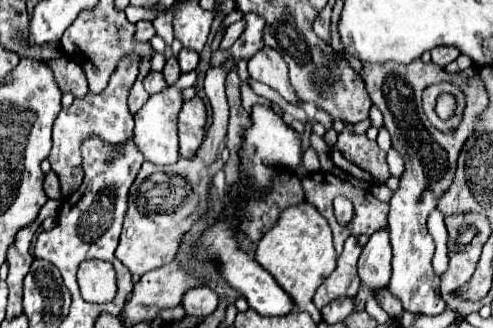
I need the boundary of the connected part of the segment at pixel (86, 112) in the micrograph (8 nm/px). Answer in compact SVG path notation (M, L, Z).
M127 57L123 63L119 63L117 71L113 73L109 85L105 91L101 93L87 93L81 99L75 99L71 103L71 107L61 109L61 113L55 119L53 125L53 149L49 155L49 163L51 169L57 173L59 181L61 181L61 195L69 197L71 193L75 193L81 185L83 179L83 169L81 169L81 141L95 133L101 139L109 141L109 143L121 143L127 137L133 135L133 115L129 113L127 107L127 93L137 77L137 67L139 67L139 59L137 57Z

